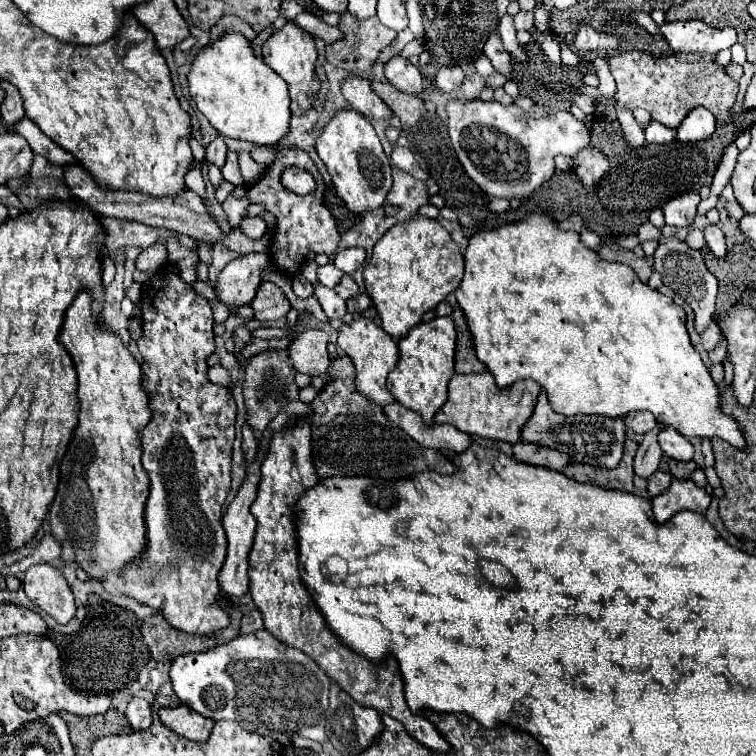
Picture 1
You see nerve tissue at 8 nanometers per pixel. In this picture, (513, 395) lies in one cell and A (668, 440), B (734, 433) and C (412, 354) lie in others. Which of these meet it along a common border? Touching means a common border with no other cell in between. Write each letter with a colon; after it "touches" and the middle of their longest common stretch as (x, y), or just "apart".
A: apart
B: touches (513, 382)
C: touches (445, 400)

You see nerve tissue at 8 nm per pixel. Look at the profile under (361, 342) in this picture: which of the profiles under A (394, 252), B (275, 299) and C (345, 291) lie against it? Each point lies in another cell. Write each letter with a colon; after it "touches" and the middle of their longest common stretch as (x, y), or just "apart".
A: touches (388, 333)
B: apart
C: apart

